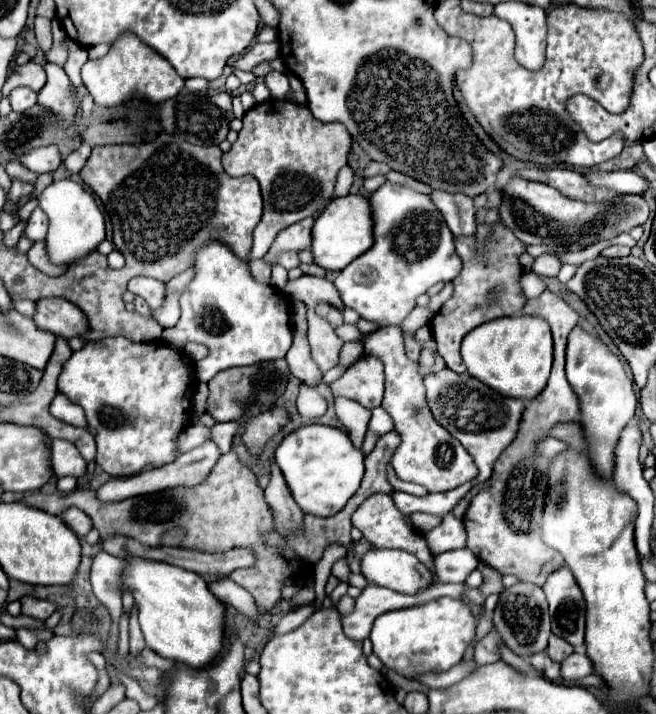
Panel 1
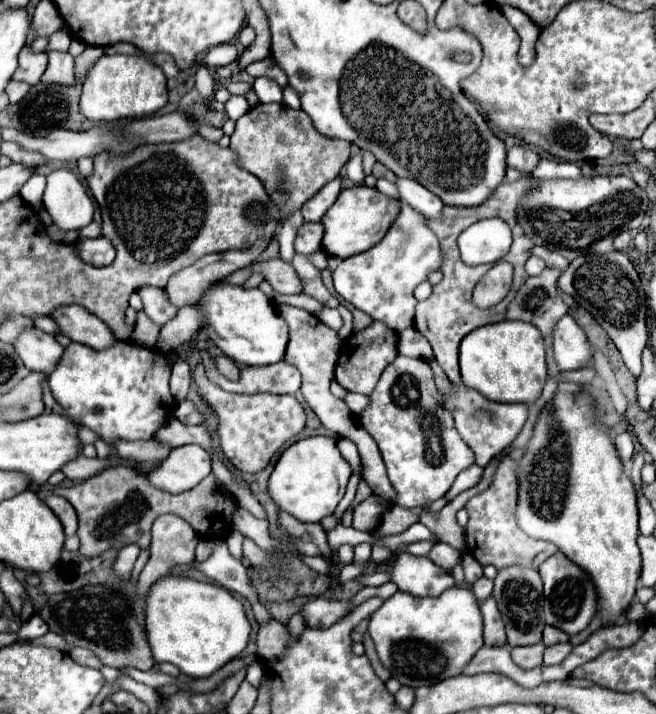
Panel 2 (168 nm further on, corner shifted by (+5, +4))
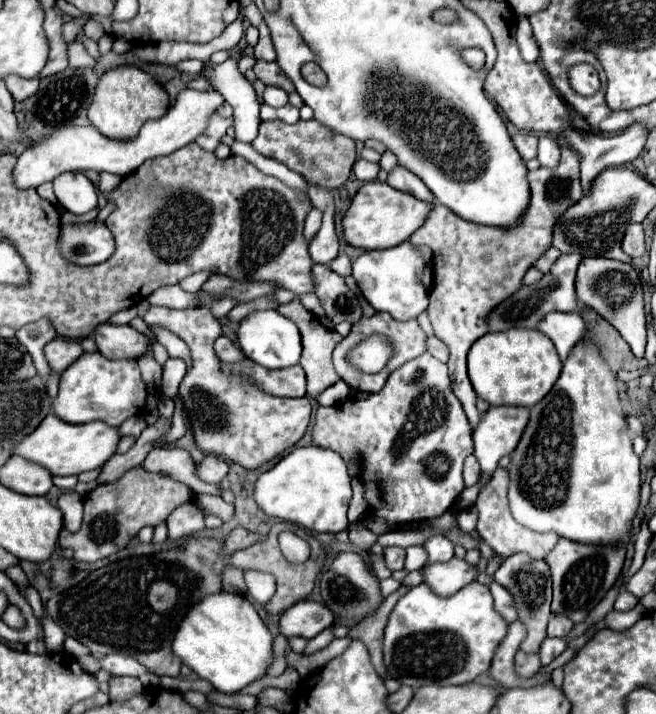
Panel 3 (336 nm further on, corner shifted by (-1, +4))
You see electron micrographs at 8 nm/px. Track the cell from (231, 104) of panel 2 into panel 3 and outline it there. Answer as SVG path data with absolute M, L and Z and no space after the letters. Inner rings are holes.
M225 60L223 64L211 64L211 62L207 62L207 66L211 66L211 70L203 68L203 76L207 76L213 82L213 86L217 88L217 92L221 92L223 98L233 106L235 140L239 140L239 142L251 142L257 136L257 126L261 124L259 102L257 102L257 96L255 96L255 90L251 86L251 82L239 72L237 60Z

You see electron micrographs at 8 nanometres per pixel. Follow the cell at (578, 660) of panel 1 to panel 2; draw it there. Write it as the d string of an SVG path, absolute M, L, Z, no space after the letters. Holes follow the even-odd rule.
M553 644L545 648L545 656L543 656L543 664L559 664L569 652L571 652L571 644Z

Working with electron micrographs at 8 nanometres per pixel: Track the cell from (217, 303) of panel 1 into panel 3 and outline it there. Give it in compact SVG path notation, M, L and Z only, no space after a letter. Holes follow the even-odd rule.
M255 310L249 312L237 326L237 344L243 350L243 354L265 366L265 368L289 368L299 362L301 356L301 334L297 326L281 316L277 310Z

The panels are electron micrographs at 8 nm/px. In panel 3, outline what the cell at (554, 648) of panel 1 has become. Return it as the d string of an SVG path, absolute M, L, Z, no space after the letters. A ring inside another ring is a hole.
M551 616L549 620L549 626L547 626L547 636L553 638L565 638L573 628L573 622L567 618L567 616Z

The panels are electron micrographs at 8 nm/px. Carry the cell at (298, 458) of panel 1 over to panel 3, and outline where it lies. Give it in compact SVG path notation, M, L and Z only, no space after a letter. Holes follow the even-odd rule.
M305 446L283 456L269 472L263 472L255 484L259 508L279 520L299 524L315 532L343 532L349 528L347 506L351 500L351 478L345 460L327 448Z

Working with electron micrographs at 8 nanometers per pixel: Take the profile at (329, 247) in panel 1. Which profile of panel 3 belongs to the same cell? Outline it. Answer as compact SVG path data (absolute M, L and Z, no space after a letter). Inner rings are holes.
M377 180L365 182L349 202L349 208L343 216L343 238L349 246L361 250L393 248L409 240L409 236L421 226L421 220L425 220L425 212L429 212L429 208L429 204L417 200L415 196L399 192L389 184Z

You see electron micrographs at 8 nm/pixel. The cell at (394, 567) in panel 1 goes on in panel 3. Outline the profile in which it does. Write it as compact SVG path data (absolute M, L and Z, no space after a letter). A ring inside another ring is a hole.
M453 558L445 564L425 564L421 572L423 582L441 598L453 596L457 590L473 582L477 576L477 568L459 558Z

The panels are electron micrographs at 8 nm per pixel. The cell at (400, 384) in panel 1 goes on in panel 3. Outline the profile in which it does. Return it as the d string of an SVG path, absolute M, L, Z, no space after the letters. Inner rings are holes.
M429 352L393 370L385 386L377 394L371 394L367 400L345 400L329 408L321 406L315 418L313 440L317 446L341 454L349 466L349 472L355 468L357 454L361 456L359 478L365 486L365 498L375 514L393 524L421 522L447 512L465 488L461 476L463 462L469 454L473 454L471 424L461 402L451 390L447 364L439 362Z

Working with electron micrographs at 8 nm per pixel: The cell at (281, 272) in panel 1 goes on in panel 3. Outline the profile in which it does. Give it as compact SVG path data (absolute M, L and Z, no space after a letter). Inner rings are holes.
M223 296L219 302L215 302L213 306L211 306L211 312L213 312L213 316L217 316L217 318L223 318L233 306L237 306L239 302L237 302L237 298L233 298L233 296Z

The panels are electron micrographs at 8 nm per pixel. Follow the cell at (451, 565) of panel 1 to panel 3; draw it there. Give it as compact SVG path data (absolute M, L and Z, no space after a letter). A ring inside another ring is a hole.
M433 536L425 544L429 552L427 562L449 562L453 558L453 544L445 536Z

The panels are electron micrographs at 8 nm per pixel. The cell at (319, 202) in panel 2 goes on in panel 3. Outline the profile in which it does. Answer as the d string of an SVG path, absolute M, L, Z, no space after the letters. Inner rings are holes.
M311 208L311 212L305 218L305 238L307 240L311 240L311 236L319 230L321 218L323 218L323 210L321 208Z

